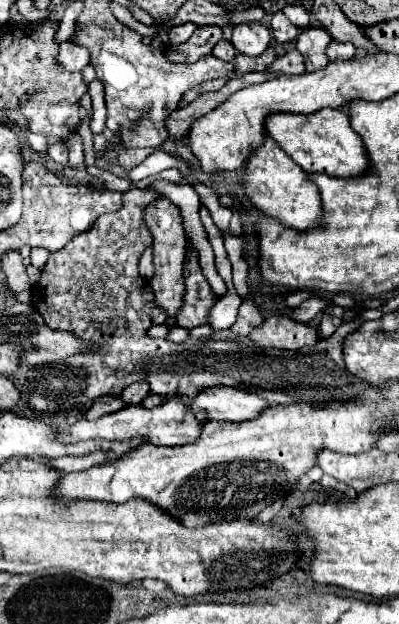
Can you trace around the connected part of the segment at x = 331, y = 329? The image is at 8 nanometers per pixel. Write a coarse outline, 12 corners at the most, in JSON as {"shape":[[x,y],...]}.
{"shape":[[323,315],[319,325],[319,339],[331,337],[341,319]]}

